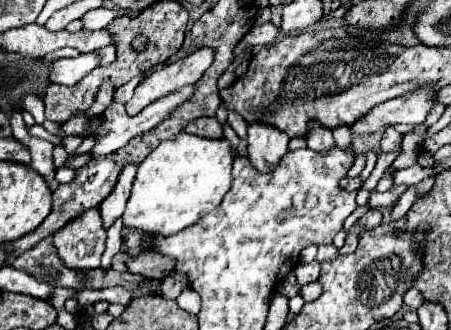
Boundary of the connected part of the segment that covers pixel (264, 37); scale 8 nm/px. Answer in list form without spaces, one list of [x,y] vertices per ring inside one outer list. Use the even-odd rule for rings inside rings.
[[[272,23],[268,25],[260,25],[260,27],[252,27],[238,45],[234,49],[234,55],[239,55],[243,50],[250,46],[266,45],[274,43],[278,39],[279,29],[276,29]]]

